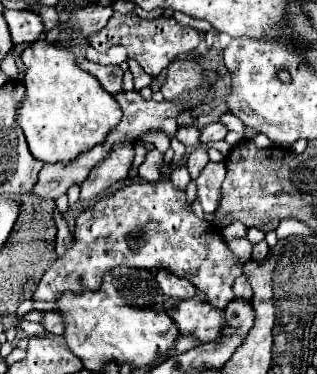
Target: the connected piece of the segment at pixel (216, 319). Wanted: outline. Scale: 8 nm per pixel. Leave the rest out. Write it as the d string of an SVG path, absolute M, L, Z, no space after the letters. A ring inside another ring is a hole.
M194 296L178 302L176 326L180 336L194 336L198 344L216 342L222 338L224 310L214 308L210 302Z

